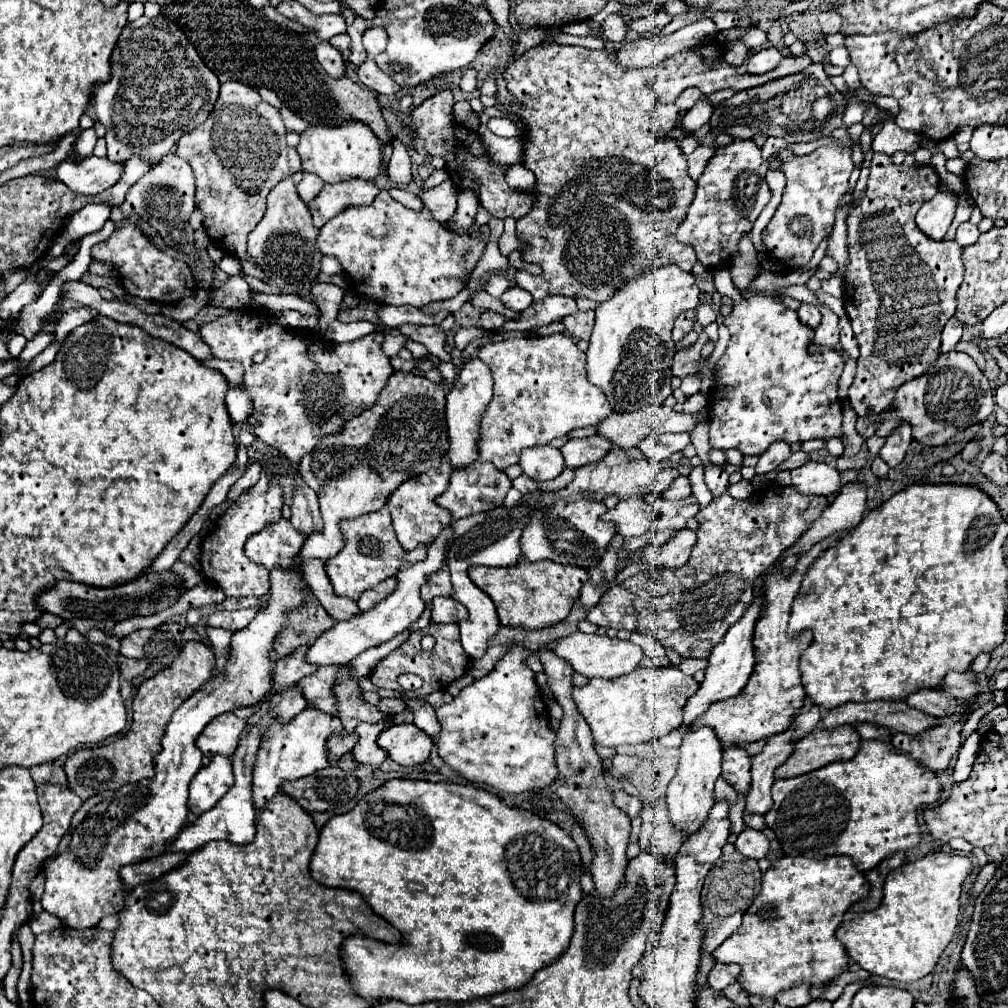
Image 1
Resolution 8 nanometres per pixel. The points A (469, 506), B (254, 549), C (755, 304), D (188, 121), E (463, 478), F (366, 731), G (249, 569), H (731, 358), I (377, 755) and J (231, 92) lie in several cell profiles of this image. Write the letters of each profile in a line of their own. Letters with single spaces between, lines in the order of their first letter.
A E
B
C H
D
F I
G
J

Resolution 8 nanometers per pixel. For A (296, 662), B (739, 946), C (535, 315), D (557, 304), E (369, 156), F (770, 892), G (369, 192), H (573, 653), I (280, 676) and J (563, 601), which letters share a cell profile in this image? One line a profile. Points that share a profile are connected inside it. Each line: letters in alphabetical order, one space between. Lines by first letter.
A I
B F
C D
E
G
H
J

